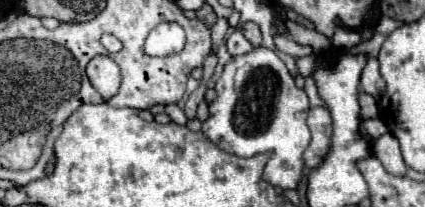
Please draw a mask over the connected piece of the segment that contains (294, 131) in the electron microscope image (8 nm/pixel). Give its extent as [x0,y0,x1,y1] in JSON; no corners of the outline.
[203,47,311,189]

